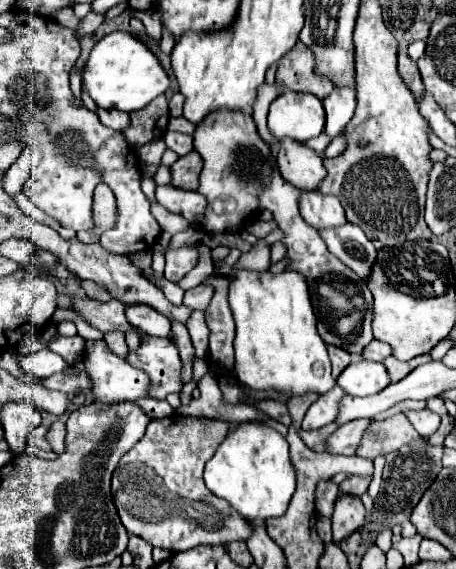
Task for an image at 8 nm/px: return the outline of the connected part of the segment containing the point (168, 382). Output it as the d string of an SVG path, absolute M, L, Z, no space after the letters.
M142 335L140 347L130 349L126 361L150 377L148 397L166 399L168 393L182 391L182 361L178 357L176 345L168 337Z

